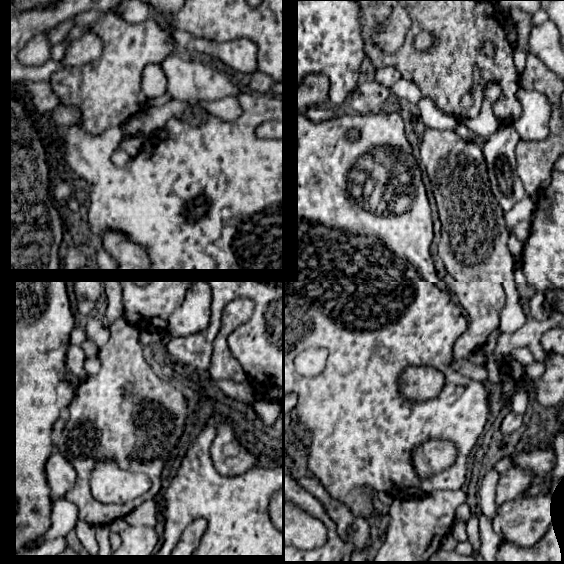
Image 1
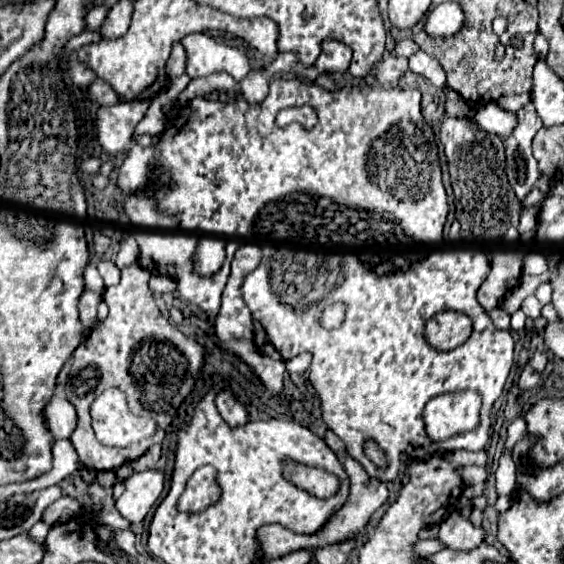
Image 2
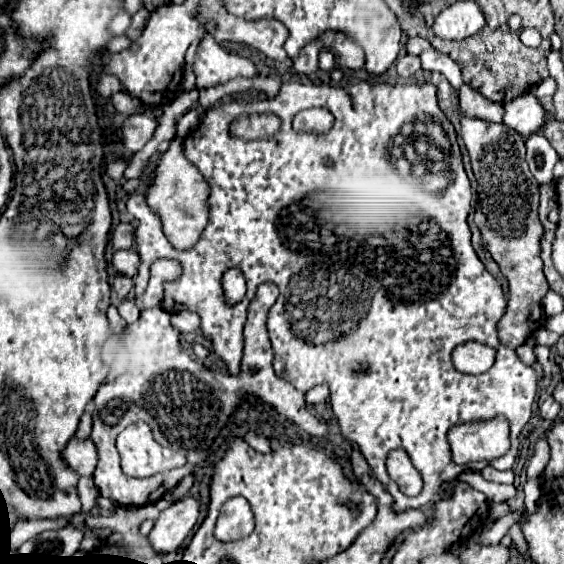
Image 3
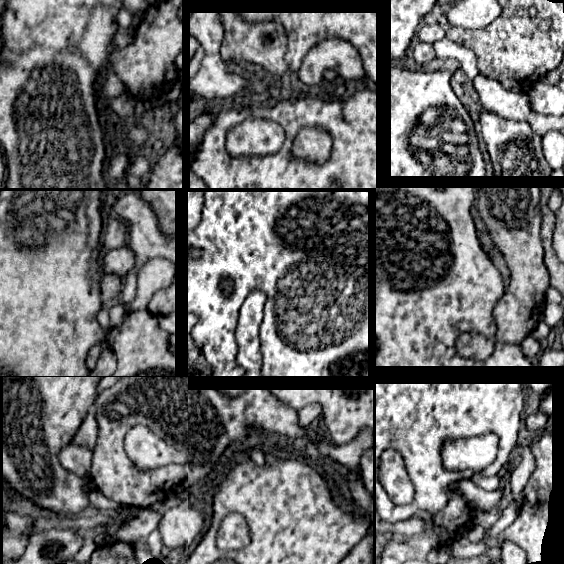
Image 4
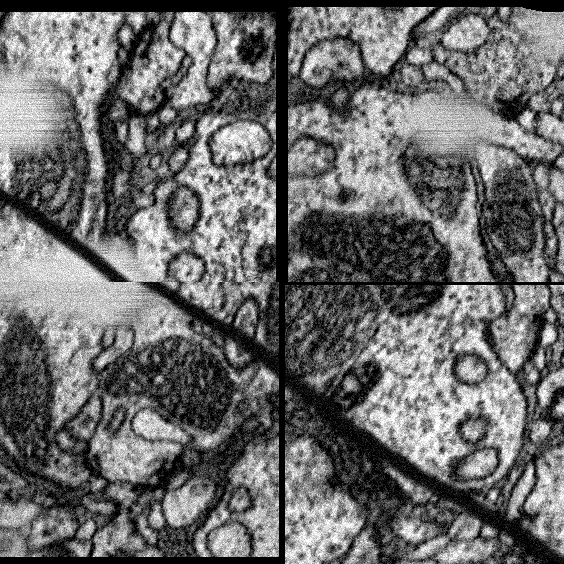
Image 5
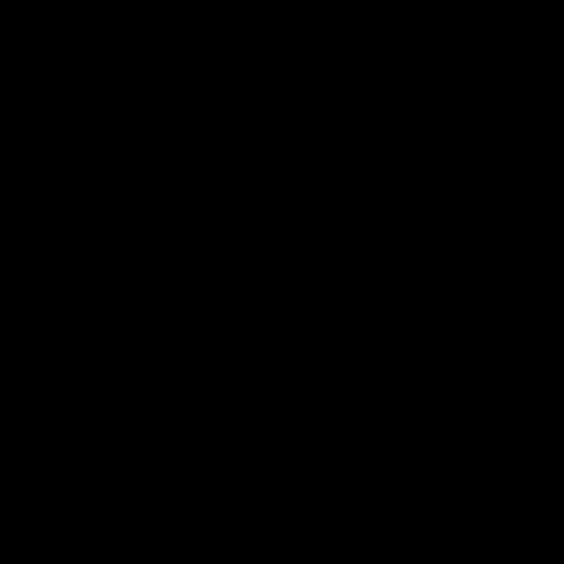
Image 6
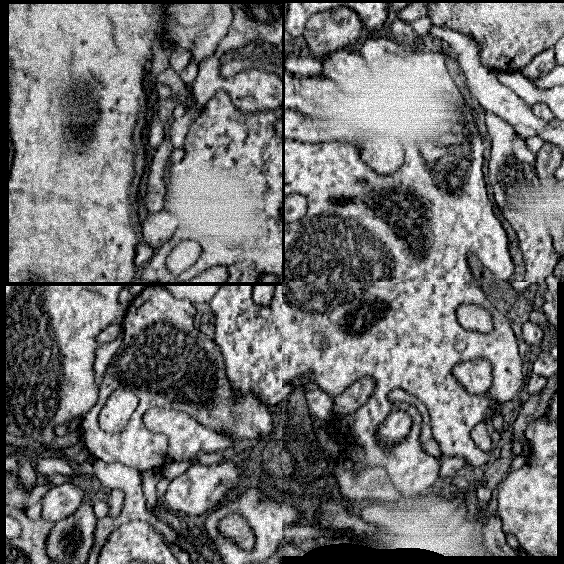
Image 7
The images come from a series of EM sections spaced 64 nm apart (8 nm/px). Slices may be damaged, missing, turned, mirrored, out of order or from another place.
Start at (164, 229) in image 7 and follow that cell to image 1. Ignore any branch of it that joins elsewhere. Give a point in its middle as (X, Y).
(89, 287)

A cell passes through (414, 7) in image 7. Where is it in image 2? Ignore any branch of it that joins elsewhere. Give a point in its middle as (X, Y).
(407, 48)

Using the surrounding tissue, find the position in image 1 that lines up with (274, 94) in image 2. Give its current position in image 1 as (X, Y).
(251, 111)

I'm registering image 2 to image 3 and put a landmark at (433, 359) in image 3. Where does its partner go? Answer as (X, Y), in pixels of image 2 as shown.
(411, 333)

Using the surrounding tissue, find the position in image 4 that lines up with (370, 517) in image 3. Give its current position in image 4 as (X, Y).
(367, 531)

